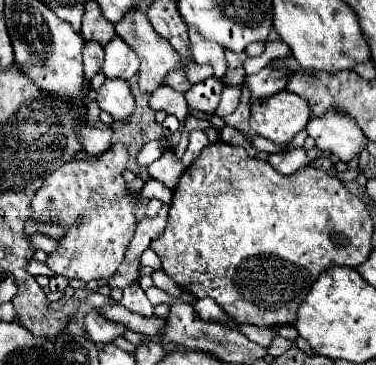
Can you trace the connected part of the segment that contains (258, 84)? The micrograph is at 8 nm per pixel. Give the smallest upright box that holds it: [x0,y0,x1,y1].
[244,64,290,105]

